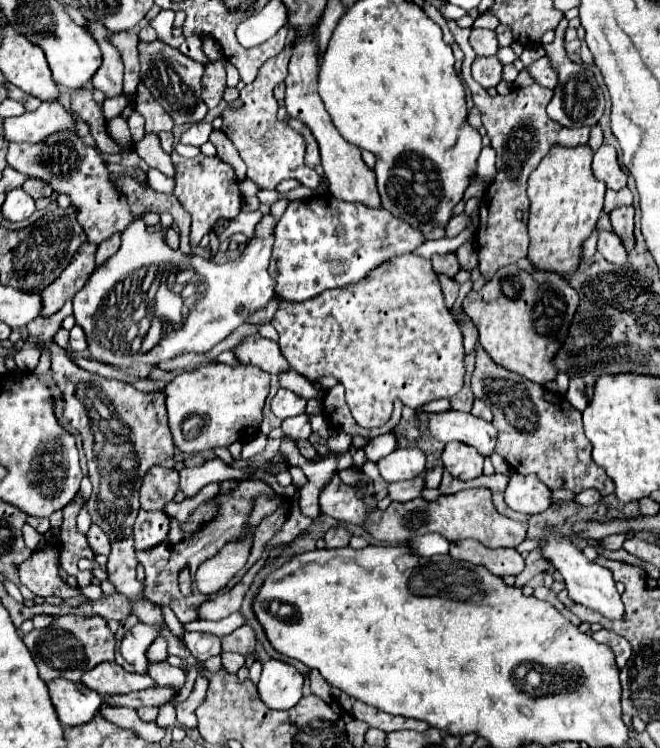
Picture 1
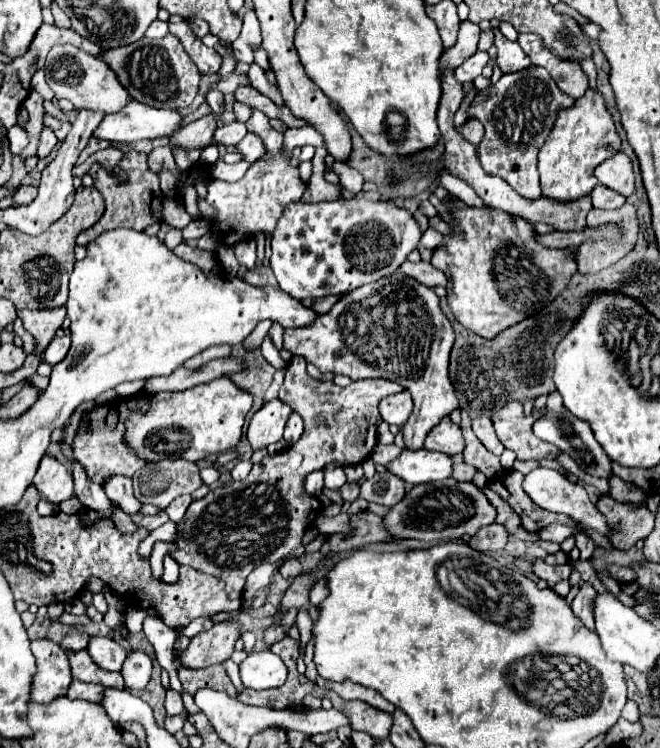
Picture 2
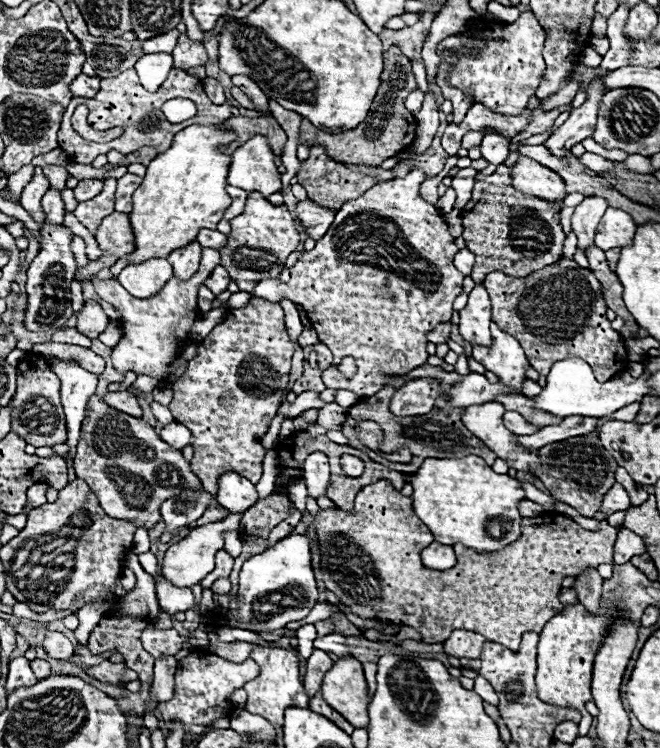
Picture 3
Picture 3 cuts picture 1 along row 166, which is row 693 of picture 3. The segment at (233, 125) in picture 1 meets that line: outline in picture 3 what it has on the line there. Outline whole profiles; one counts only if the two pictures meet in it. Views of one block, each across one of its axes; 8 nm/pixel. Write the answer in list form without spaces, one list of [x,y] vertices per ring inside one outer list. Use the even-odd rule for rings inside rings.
[[[254,646],[250,652],[250,658],[254,658],[260,666],[258,678],[246,682],[244,690],[248,692],[246,710],[250,714],[260,714],[266,720],[270,720],[276,726],[276,732],[282,732],[282,714],[288,706],[308,706],[308,692],[298,680],[298,656],[294,648],[280,648],[280,646]]]

